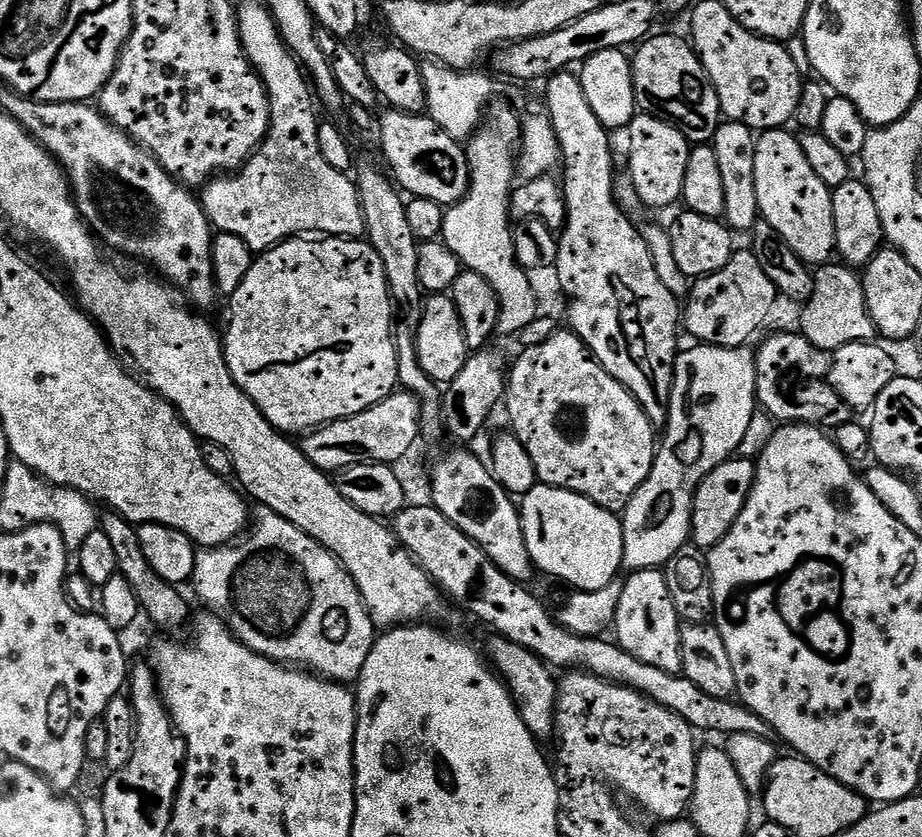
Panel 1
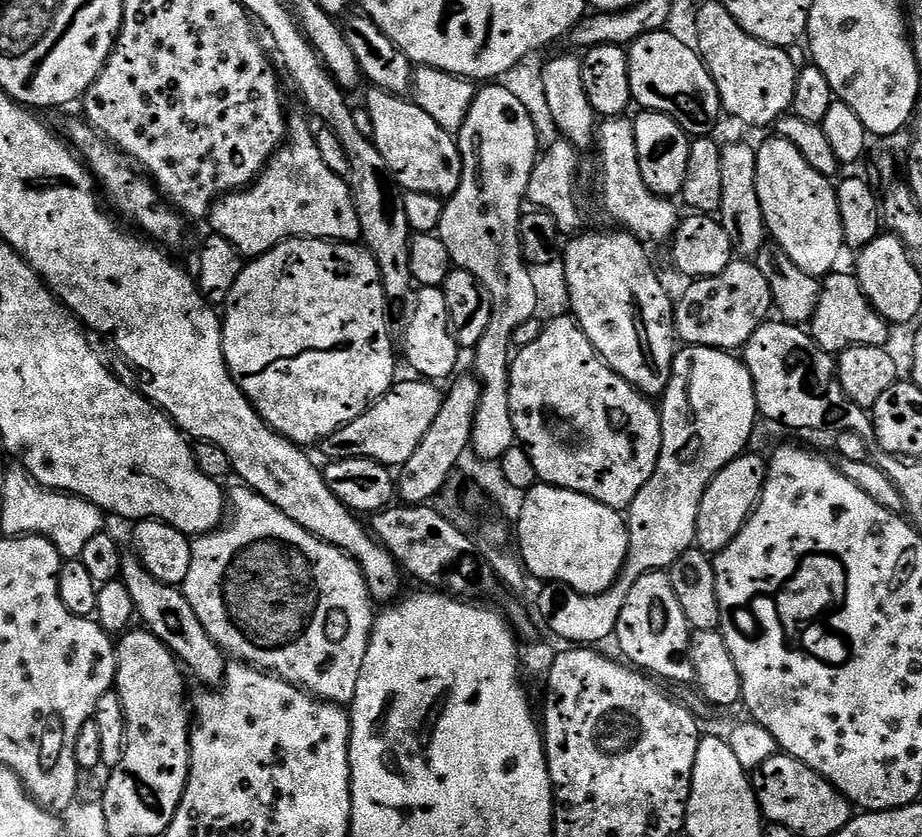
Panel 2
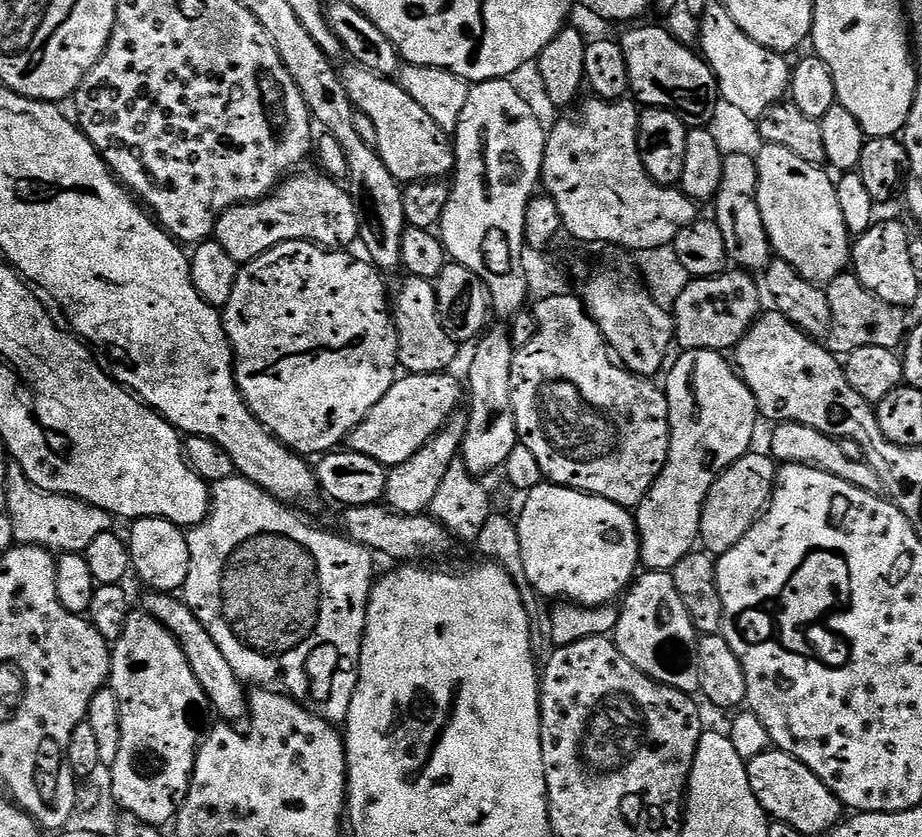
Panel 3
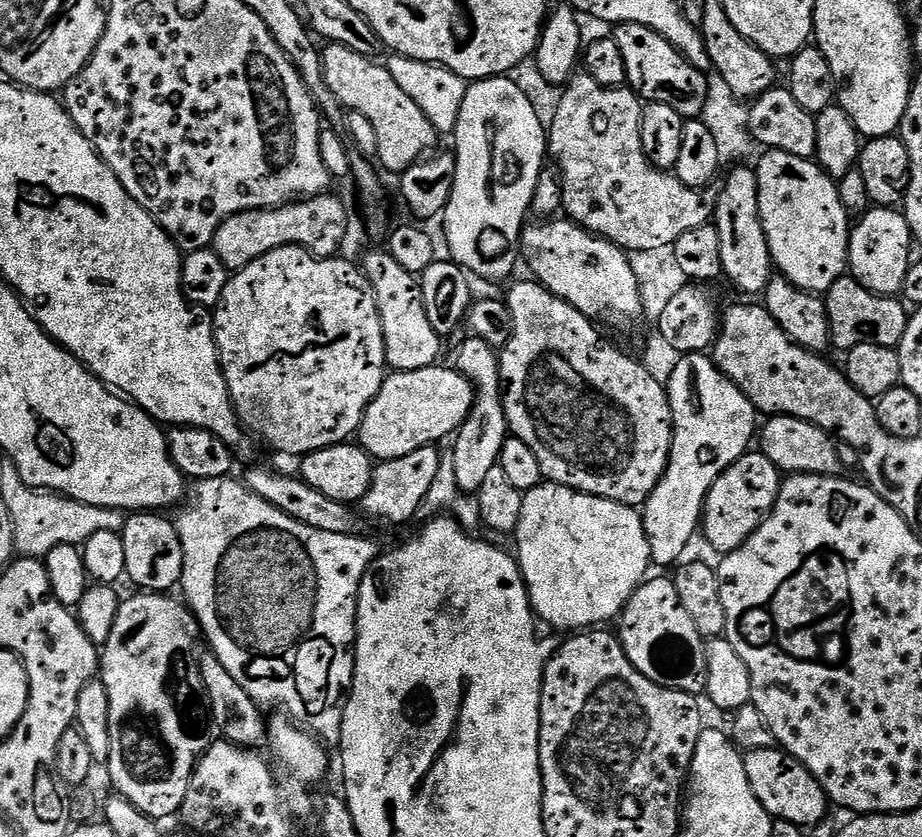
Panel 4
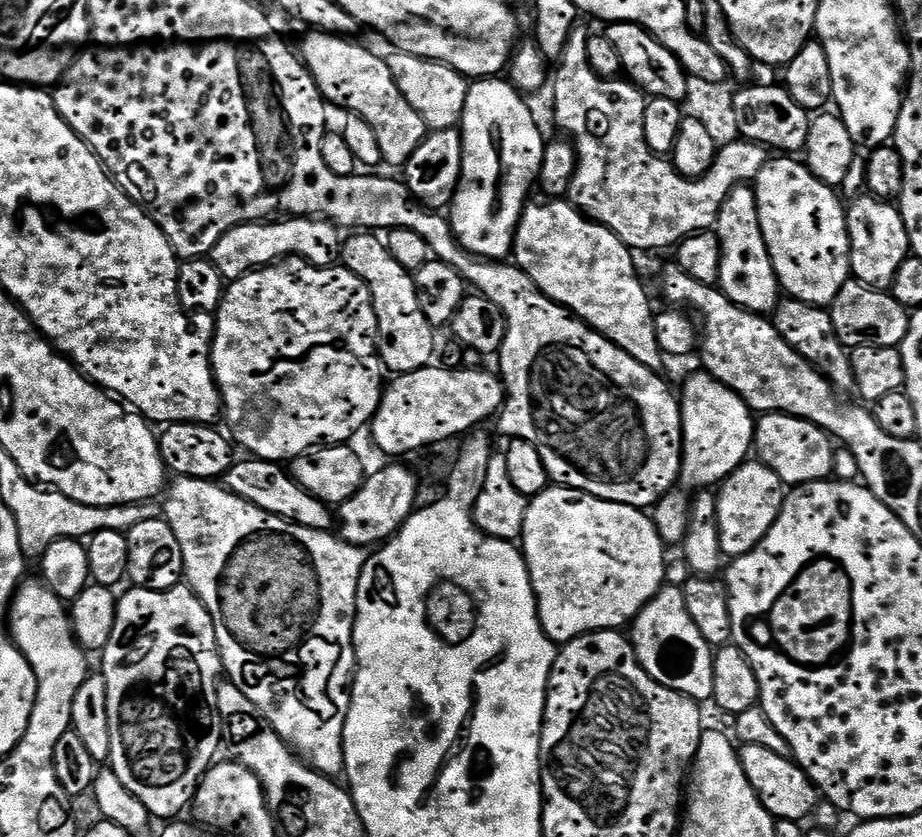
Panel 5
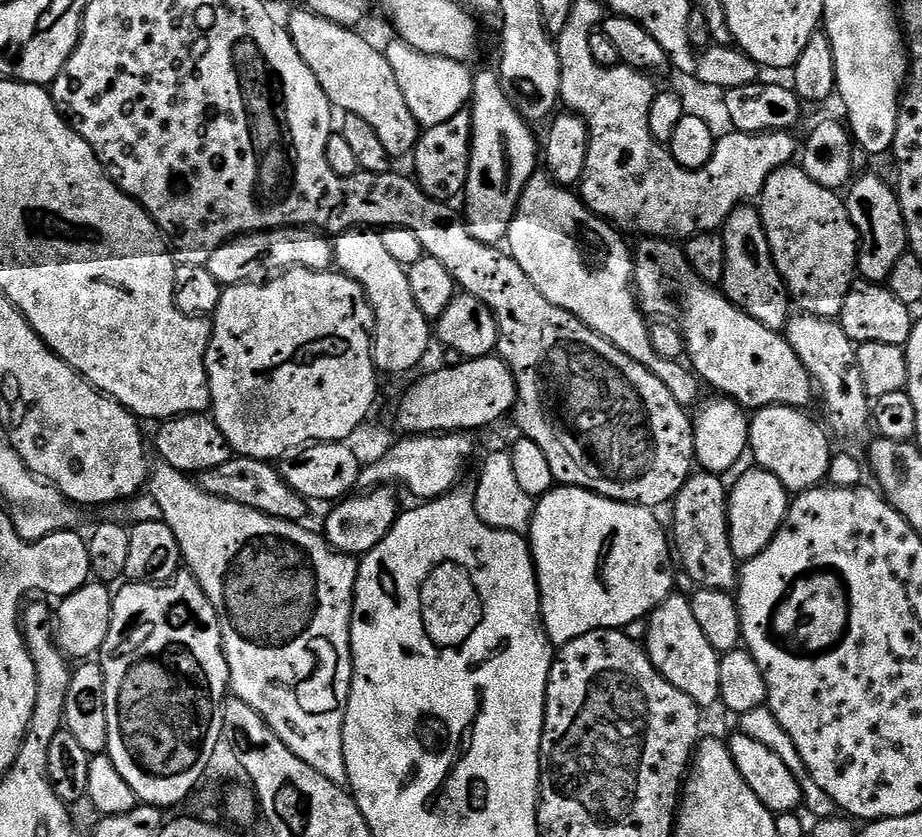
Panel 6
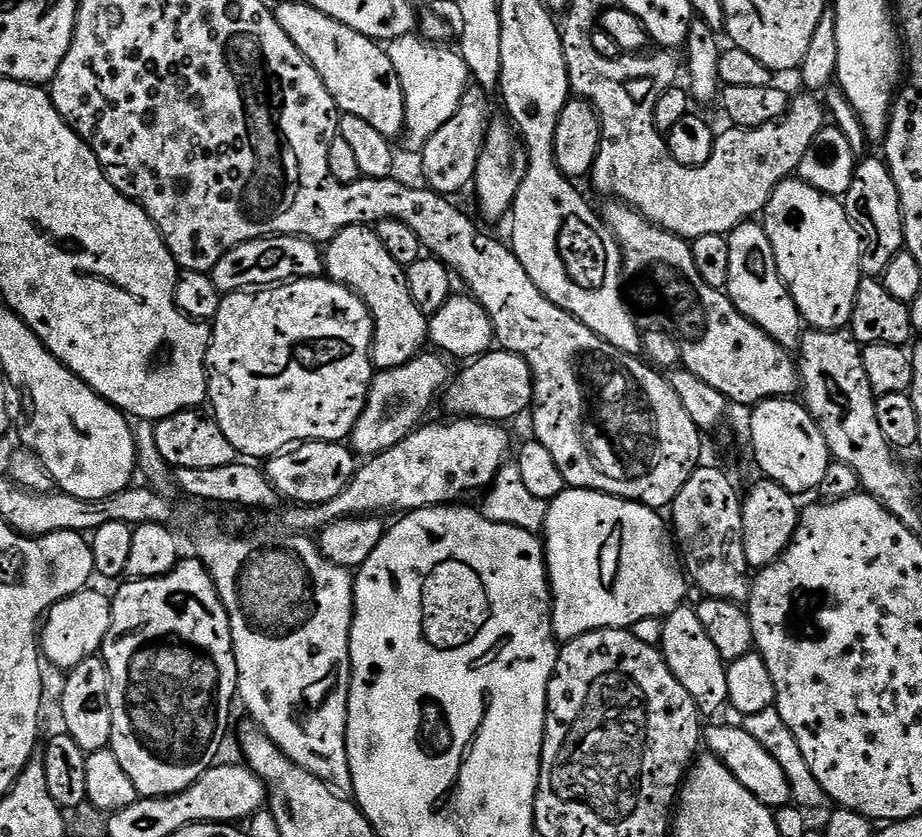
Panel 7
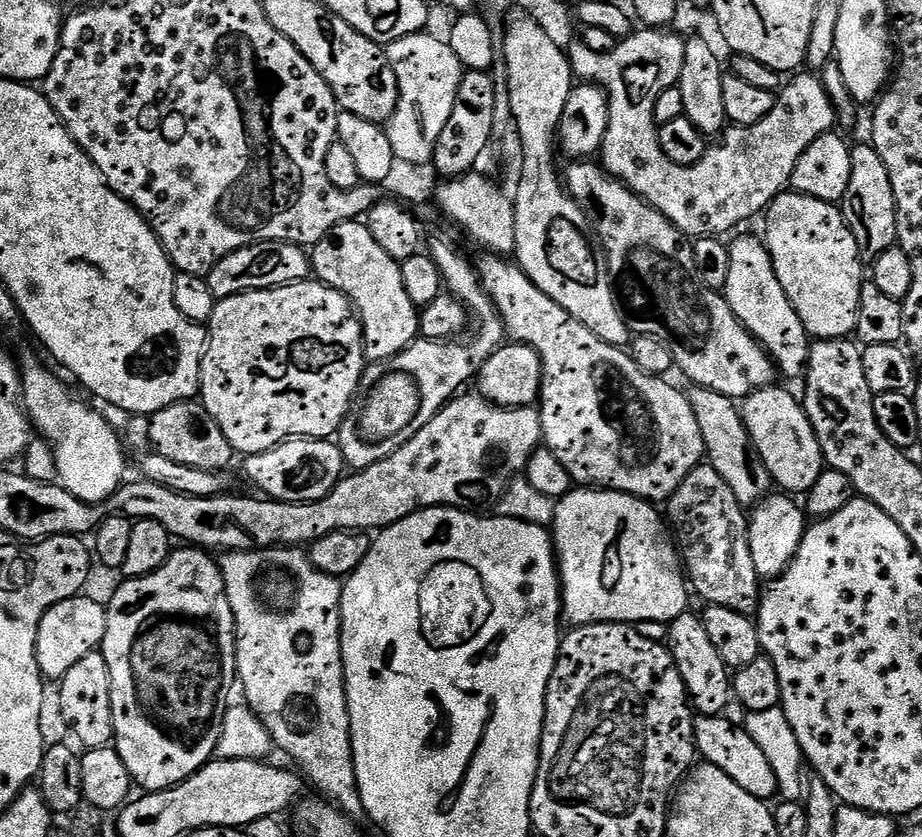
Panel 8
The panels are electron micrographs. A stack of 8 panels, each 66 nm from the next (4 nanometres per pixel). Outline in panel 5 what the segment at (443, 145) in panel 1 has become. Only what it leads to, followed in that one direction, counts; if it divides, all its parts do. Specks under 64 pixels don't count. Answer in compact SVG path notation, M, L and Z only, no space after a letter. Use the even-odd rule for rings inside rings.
M319 30L307 33L304 40L302 59L309 72L316 80L320 93L329 105L337 104L353 116L361 116L378 134L378 146L382 146L384 164L403 166L418 146L428 135L428 124L406 102L402 90L398 90L398 82L394 82L394 74L390 70L387 59L383 55L375 56L368 48L355 44L355 39L339 34L329 34Z

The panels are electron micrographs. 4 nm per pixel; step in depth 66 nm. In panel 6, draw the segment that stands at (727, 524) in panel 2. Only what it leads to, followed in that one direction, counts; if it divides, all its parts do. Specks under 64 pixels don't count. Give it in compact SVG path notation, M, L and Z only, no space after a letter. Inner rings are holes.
M752 466L731 485L728 494L728 525L730 526L730 546L734 550L737 561L753 560L762 550L770 546L770 542L778 534L788 517L790 493L788 489L774 478L765 468Z

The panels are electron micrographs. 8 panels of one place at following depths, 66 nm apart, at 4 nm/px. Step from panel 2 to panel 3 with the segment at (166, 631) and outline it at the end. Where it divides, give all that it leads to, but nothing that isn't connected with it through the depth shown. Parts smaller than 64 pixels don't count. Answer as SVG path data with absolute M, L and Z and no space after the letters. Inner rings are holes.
M149 591L147 595L148 597L142 604L143 611L153 616L162 626L166 626L166 630L170 630L172 637L182 646L182 650L186 654L186 662L190 662L190 670L194 670L194 678L198 678L198 686L202 686L211 711L216 711L220 715L217 717L224 722L240 722L236 721L240 719L243 721L248 711L249 701L246 692L244 696L245 685L236 675L234 666L230 666L230 662L226 662L222 650L218 650L218 646L214 646L214 638L210 638L210 634L206 634L202 622L198 622L198 618L189 610L183 599L177 598L175 595L154 591Z

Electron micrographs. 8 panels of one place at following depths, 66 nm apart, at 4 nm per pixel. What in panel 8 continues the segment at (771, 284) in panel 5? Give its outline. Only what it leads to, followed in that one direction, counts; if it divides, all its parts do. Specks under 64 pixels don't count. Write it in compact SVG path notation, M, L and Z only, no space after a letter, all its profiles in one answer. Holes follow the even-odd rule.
M759 235L756 236L740 236L728 244L730 274L726 278L722 295L730 310L734 310L734 314L744 325L744 329L764 347L777 369L783 375L785 372L788 376L803 377L808 367L810 337L790 298L786 298L782 282L778 282L778 274L774 270L767 243Z

